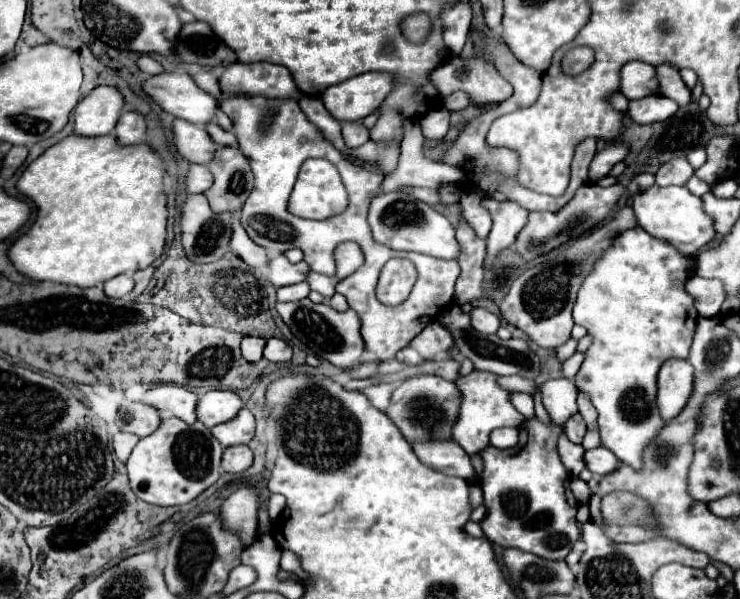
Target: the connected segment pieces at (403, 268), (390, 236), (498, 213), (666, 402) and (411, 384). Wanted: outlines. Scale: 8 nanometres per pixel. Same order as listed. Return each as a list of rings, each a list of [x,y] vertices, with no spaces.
[[[403,258],[389,260],[383,270],[377,284],[377,298],[383,304],[401,304],[415,284],[415,266]]]
[[[389,192],[373,198],[369,208],[369,224],[373,230],[373,238],[383,246],[391,246],[393,250],[419,252],[441,260],[457,260],[461,254],[461,246],[455,240],[451,222],[441,212],[409,194]]]
[[[485,198],[483,206],[491,212],[493,218],[493,228],[491,234],[487,236],[487,256],[485,256],[485,268],[491,268],[499,252],[515,242],[519,230],[527,222],[529,212],[511,200],[499,202],[493,198]]]
[[[667,360],[657,376],[657,408],[661,418],[671,420],[685,406],[693,386],[693,368],[687,360]]]
[[[419,374],[413,378],[403,380],[391,396],[391,404],[387,406],[385,414],[395,422],[407,442],[413,440],[449,440],[451,426],[455,424],[459,410],[459,390],[455,382],[447,382],[439,376]]]

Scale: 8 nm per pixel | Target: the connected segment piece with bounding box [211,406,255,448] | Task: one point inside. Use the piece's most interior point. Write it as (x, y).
(239, 430)

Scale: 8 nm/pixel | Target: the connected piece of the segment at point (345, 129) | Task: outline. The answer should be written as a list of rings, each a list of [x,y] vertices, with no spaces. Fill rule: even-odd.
[[[341,122],[341,134],[349,148],[357,148],[369,140],[369,130],[363,122]]]

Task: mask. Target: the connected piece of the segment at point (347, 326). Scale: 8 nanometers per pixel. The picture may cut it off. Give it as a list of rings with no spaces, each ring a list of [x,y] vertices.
[[[299,300],[299,302],[287,302],[277,304],[277,312],[281,314],[283,322],[291,328],[293,336],[297,336],[303,344],[307,344],[317,356],[331,362],[337,368],[351,370],[363,362],[365,342],[361,336],[361,318],[355,310],[337,312],[327,304],[313,304],[311,300]]]

